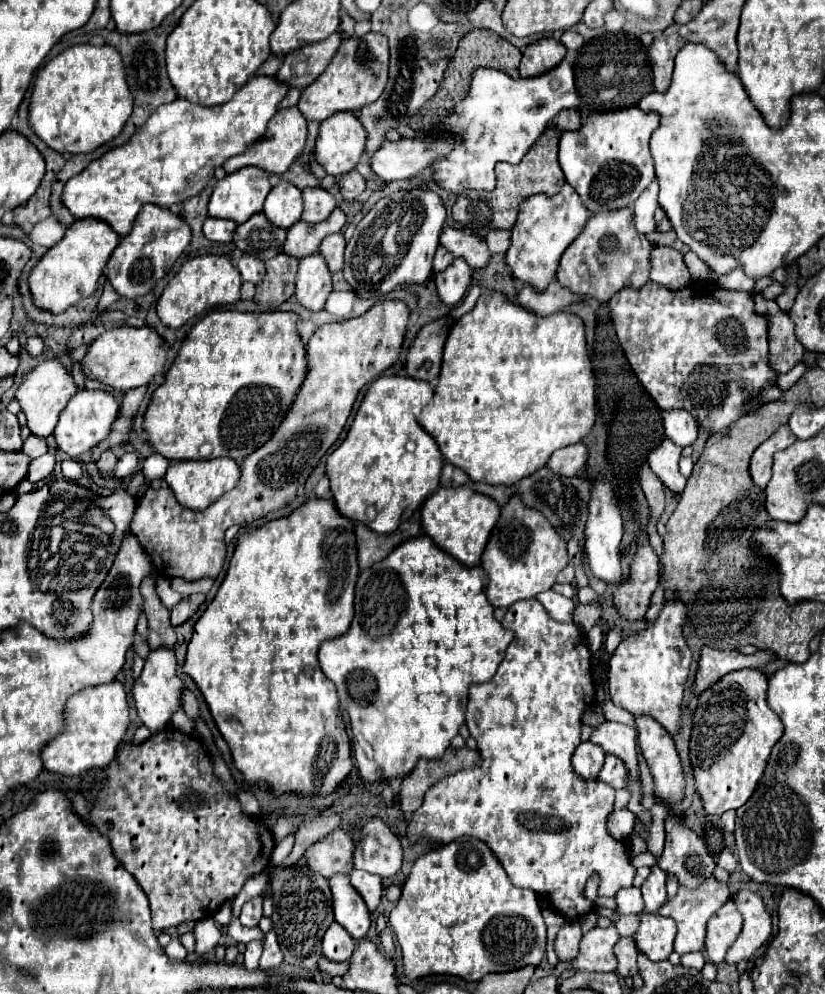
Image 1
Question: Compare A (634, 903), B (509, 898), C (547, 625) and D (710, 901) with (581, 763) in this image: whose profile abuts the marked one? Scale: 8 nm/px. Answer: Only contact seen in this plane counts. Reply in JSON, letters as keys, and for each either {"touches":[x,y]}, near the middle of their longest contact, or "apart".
{"A":"apart","B":"apart","C":{"touches":[573,767]},"D":"apart"}

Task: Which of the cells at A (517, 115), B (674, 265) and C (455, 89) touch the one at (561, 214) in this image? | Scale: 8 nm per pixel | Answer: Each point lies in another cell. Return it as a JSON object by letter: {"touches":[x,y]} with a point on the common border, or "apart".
{"A":"apart","B":"apart","C":"apart"}

